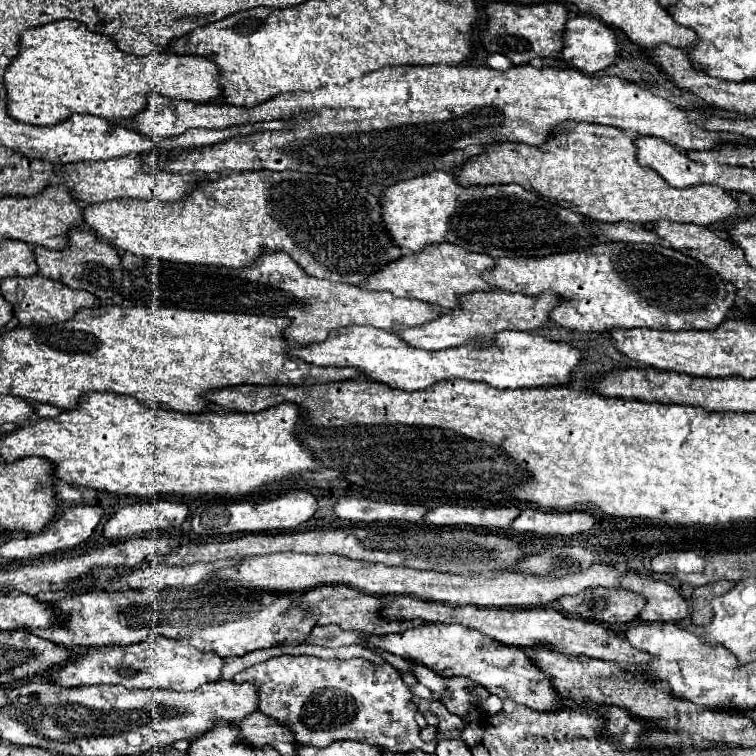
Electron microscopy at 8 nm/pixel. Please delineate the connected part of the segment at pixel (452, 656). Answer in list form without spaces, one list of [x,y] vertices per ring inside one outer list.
[[[432,623],[432,625],[420,625],[414,629],[408,629],[404,633],[392,633],[382,637],[364,635],[362,639],[366,645],[378,651],[388,651],[402,659],[418,661],[442,677],[468,677],[474,683],[486,687],[492,695],[498,695],[500,699],[514,699],[516,703],[528,705],[538,711],[560,707],[562,703],[582,705],[582,701],[562,701],[554,693],[550,685],[550,677],[538,671],[524,655],[522,649],[496,643],[494,639],[486,639],[482,633],[462,625]]]

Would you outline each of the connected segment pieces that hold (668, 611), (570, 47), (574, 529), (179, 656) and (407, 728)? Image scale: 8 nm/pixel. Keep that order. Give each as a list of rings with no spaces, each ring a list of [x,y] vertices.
[[[624,571],[620,589],[630,589],[646,597],[646,607],[640,613],[644,621],[678,621],[688,615],[686,599],[666,581],[642,577],[632,571]]]
[[[580,15],[568,19],[564,31],[564,49],[562,59],[588,75],[604,71],[618,57],[618,39],[616,33],[596,21],[596,17]]]
[[[524,509],[512,521],[514,531],[538,533],[538,535],[576,535],[576,533],[588,531],[592,525],[594,525],[594,517],[582,511],[544,513],[538,509]]]
[[[150,635],[142,643],[128,647],[100,647],[78,655],[68,661],[54,677],[62,687],[80,687],[80,685],[124,685],[126,689],[174,689],[174,691],[192,691],[204,683],[220,681],[224,659],[216,653],[204,653],[188,645],[186,639],[168,639],[162,635]]]
[[[280,655],[272,657],[264,663],[252,665],[240,673],[234,675],[236,683],[252,683],[258,687],[258,711],[276,719],[278,723],[286,725],[292,733],[298,745],[310,745],[310,747],[328,747],[334,741],[360,741],[368,745],[376,745],[388,751],[408,751],[422,750],[425,753],[434,753],[437,741],[432,745],[426,745],[420,739],[420,727],[414,719],[416,715],[416,705],[412,701],[410,689],[404,685],[400,673],[384,663],[384,665],[374,665],[366,659],[318,659],[318,657],[308,657],[308,655]]]

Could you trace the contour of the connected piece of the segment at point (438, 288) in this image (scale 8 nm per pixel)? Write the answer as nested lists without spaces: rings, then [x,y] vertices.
[[[452,243],[430,245],[422,253],[412,253],[402,257],[396,263],[390,263],[378,275],[372,275],[366,289],[372,291],[390,291],[396,297],[412,297],[420,301],[434,303],[442,309],[454,309],[460,305],[460,297],[476,293],[476,291],[492,291],[494,287],[484,279],[488,271],[492,271],[496,261],[490,255],[480,255],[466,251],[464,247],[456,247]]]

